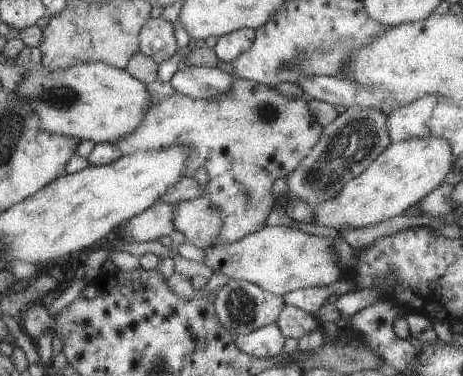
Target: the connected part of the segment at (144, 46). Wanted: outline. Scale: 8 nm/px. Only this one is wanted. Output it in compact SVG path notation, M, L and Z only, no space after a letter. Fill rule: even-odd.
M149 17L140 29L138 40L139 52L157 65L168 60L178 49L171 22L162 18Z

